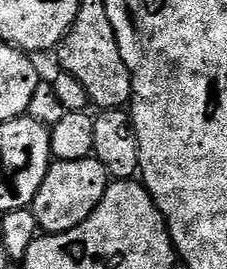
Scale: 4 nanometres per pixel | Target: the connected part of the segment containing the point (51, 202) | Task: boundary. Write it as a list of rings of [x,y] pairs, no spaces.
[[[94,156],[86,160],[53,161],[52,167],[46,172],[46,180],[42,180],[42,188],[38,188],[38,196],[34,196],[30,207],[41,231],[61,234],[70,232],[70,228],[78,228],[78,224],[82,224],[82,220],[86,220],[86,216],[98,208],[109,181],[108,169]]]

